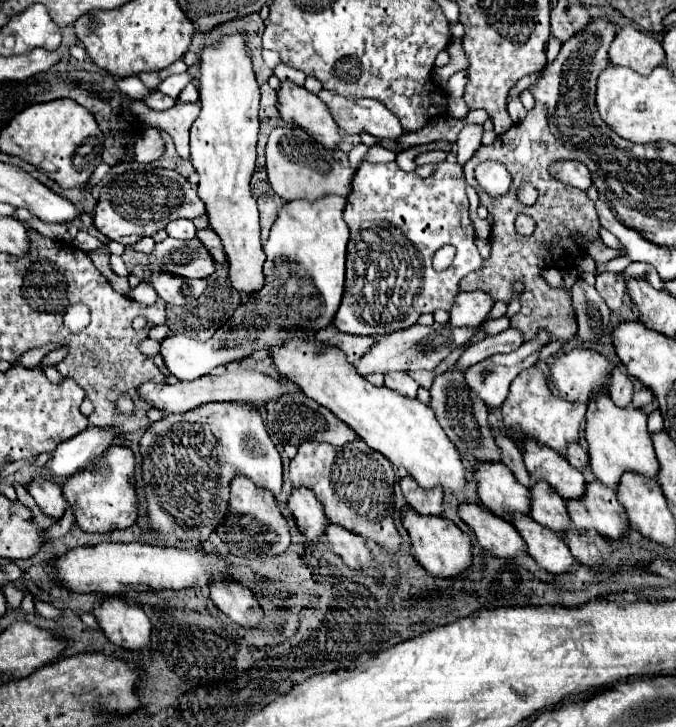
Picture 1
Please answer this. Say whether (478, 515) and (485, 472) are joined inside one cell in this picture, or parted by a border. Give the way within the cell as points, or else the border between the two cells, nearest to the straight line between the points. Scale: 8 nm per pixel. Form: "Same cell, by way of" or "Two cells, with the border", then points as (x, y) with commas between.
Two cells, with the border (479, 503), (483, 504), (483, 507), (492, 511), (495, 515), (505, 519), (505, 521), (511, 522)

